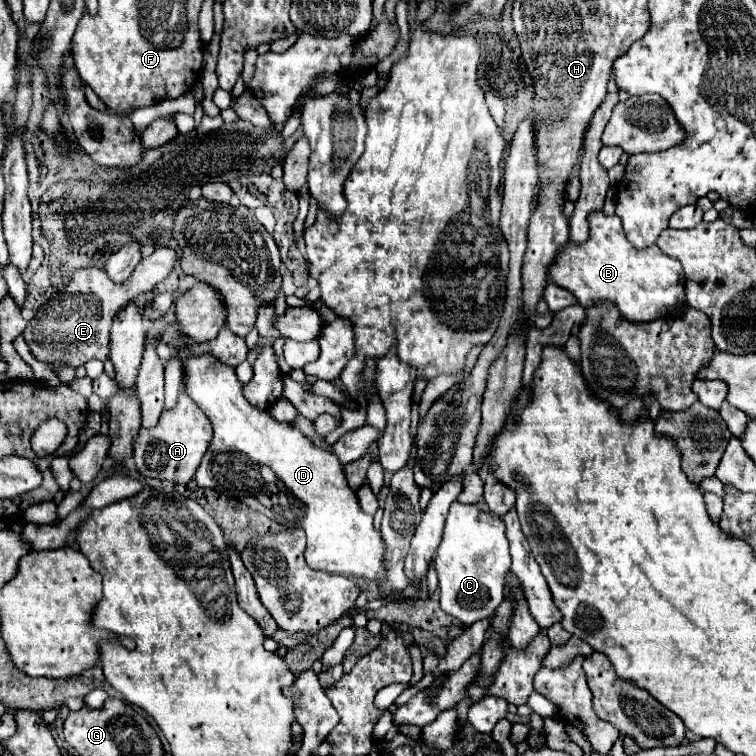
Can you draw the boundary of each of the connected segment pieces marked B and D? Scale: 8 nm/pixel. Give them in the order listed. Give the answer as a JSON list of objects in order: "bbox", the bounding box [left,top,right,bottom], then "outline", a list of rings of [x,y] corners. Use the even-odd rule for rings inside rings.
[{"bbox":[548,212,684,324],"outline":[[[602,212],[590,214],[590,226],[592,238],[580,246],[568,242],[556,262],[548,268],[548,278],[554,284],[572,292],[582,308],[612,302],[624,320],[636,324],[652,322],[654,318],[680,308],[684,270],[676,258],[660,252],[656,244],[636,250],[628,242],[618,216],[604,216]]]},{"bbox":[162,320,386,584],"outline":[[[176,320],[168,322],[168,326],[162,330],[162,342],[168,344],[174,352],[186,350],[190,354],[190,358],[186,358],[186,364],[184,364],[182,388],[196,402],[196,406],[208,416],[214,428],[212,442],[194,476],[198,486],[206,486],[206,488],[224,492],[228,496],[234,496],[246,506],[250,506],[252,510],[266,514],[270,520],[278,524],[300,526],[307,537],[304,557],[312,570],[362,576],[380,584],[386,576],[386,566],[384,566],[386,544],[382,540],[382,534],[374,528],[372,516],[366,514],[356,502],[356,492],[348,486],[344,464],[336,458],[336,454],[312,444],[308,438],[304,438],[304,434],[296,426],[288,422],[278,422],[268,410],[254,406],[244,396],[244,386],[238,380],[232,366],[226,366],[210,352],[194,356],[190,350],[188,336],[180,332],[180,324]],[[174,340],[178,340],[176,346],[172,346]]]}]

